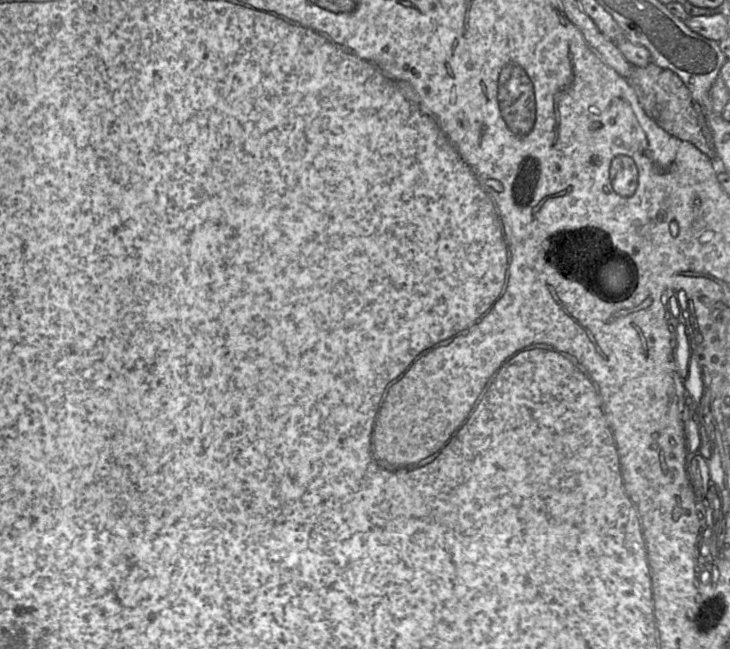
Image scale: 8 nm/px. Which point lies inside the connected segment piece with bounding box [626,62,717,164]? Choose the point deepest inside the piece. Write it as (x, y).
(663, 96)

